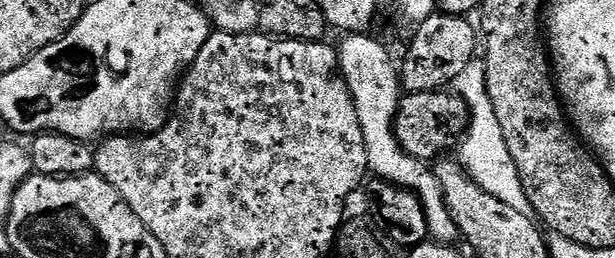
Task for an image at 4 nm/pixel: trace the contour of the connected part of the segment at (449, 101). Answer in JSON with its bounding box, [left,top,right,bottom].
[394,91,471,163]

